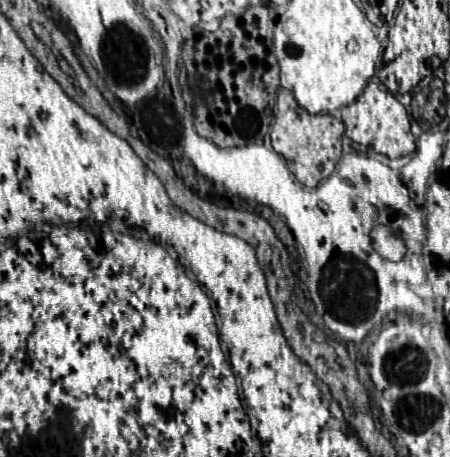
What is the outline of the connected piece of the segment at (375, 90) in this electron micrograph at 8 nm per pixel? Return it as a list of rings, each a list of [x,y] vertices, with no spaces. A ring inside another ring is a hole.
[[[370,82],[352,104],[342,108],[342,122],[346,126],[346,136],[362,146],[386,154],[388,158],[400,158],[414,152],[414,136],[410,132],[410,118],[406,108],[378,82]]]

